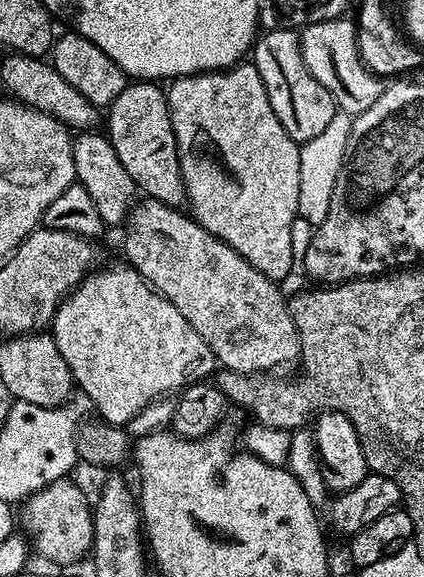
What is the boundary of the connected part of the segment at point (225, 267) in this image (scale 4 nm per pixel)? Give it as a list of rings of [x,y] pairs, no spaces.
[[[147,197],[130,209],[123,226],[128,265],[140,272],[162,298],[179,308],[183,320],[203,336],[224,369],[264,375],[276,371],[276,366],[296,363],[301,337],[297,335],[286,295],[281,295],[282,287],[207,232],[196,218],[177,213],[181,212]]]

